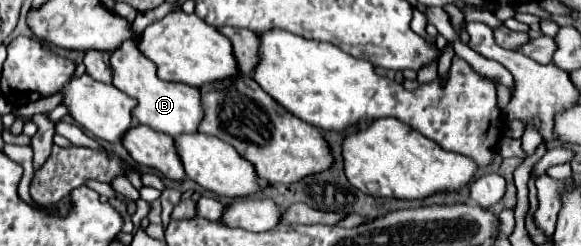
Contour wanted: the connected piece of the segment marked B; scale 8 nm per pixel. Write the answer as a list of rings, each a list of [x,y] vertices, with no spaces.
[[[126,41],[118,51],[112,53],[110,65],[114,71],[114,85],[124,91],[130,97],[136,97],[138,107],[134,109],[134,117],[138,123],[148,125],[156,131],[168,133],[172,137],[184,135],[184,133],[198,133],[198,127],[204,119],[204,107],[202,107],[202,95],[196,87],[186,87],[184,83],[166,83],[158,79],[158,71],[150,59],[146,59],[134,41]]]

